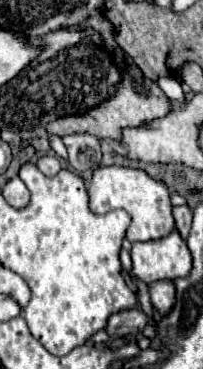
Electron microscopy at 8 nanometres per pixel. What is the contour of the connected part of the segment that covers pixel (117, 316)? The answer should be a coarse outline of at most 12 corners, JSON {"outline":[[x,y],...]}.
{"outline":[[140,309],[110,315],[108,335],[136,335],[146,323]]}

